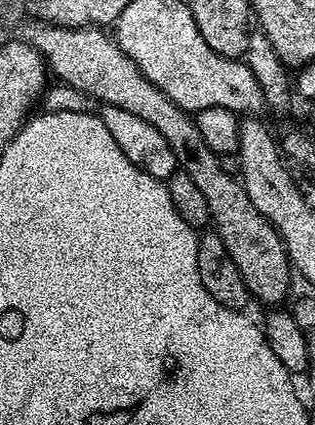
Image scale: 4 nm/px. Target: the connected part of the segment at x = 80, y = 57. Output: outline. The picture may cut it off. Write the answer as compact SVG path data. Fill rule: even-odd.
M37 22L28 24L23 29L21 38L42 54L42 60L45 61L49 74L59 83L66 83L72 89L94 96L99 103L128 109L128 113L136 113L136 117L156 125L156 129L160 129L160 137L168 141L172 153L178 158L181 174L192 177L200 193L204 193L204 201L208 201L212 229L220 237L220 241L224 241L224 249L228 249L228 257L236 261L236 269L240 269L251 296L262 303L274 303L270 305L285 304L282 302L290 291L290 275L292 276L292 264L286 255L286 246L278 236L278 230L262 216L256 205L252 205L252 197L248 197L241 178L237 174L226 172L220 165L216 152L208 149L208 141L204 141L195 116L191 112L180 109L180 105L176 105L163 91L156 89L156 85L152 85L152 81L148 81L148 77L144 77L144 73L140 73L137 65L122 52L113 34L107 33L101 26L63 27L52 22Z

